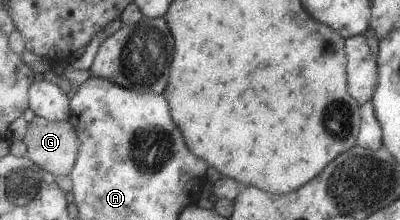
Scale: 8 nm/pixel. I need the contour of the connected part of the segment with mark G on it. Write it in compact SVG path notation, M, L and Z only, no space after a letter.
M35 116L28 124L23 142L27 147L26 156L36 163L36 165L39 165L42 169L49 171L55 176L71 175L77 155L80 152L80 143L76 129L72 127L72 124L68 120L51 122L50 120L45 120L43 117Z

